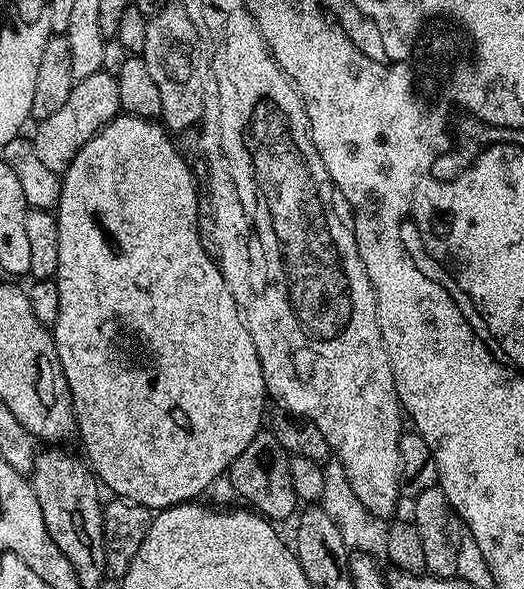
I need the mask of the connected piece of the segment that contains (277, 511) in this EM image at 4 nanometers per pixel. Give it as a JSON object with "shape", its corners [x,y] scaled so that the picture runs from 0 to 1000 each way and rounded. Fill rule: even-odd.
{"shape":[[[498,733],[469,754],[462,774],[447,781],[431,800],[431,812],[443,817],[443,825],[468,846],[471,857],[487,871],[534,890],[540,879],[550,879],[569,866],[565,837],[553,822],[552,769],[538,761],[527,739],[517,733]]]}

